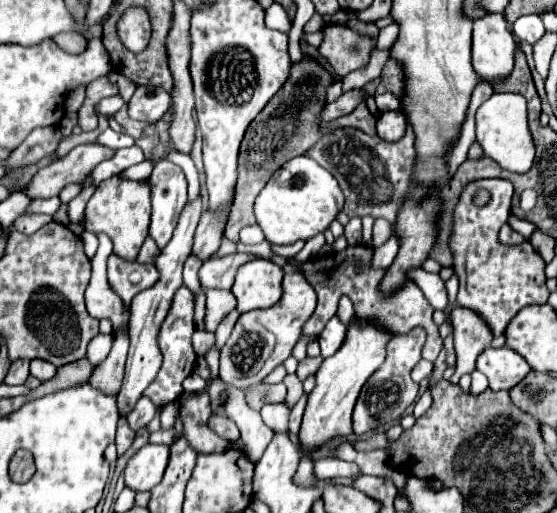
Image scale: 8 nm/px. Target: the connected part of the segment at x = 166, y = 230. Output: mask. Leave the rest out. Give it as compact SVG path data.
M160 161L154 167L148 185L152 191L150 235L154 237L158 249L164 249L166 243L172 239L172 231L176 229L180 211L188 201L188 183L178 165Z

